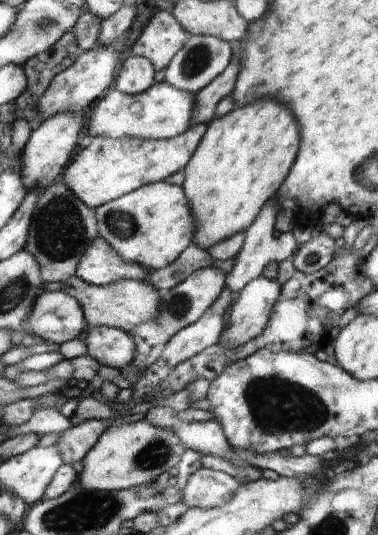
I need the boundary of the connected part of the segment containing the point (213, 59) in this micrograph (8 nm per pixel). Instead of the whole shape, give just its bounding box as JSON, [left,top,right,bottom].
[166,35,235,96]

